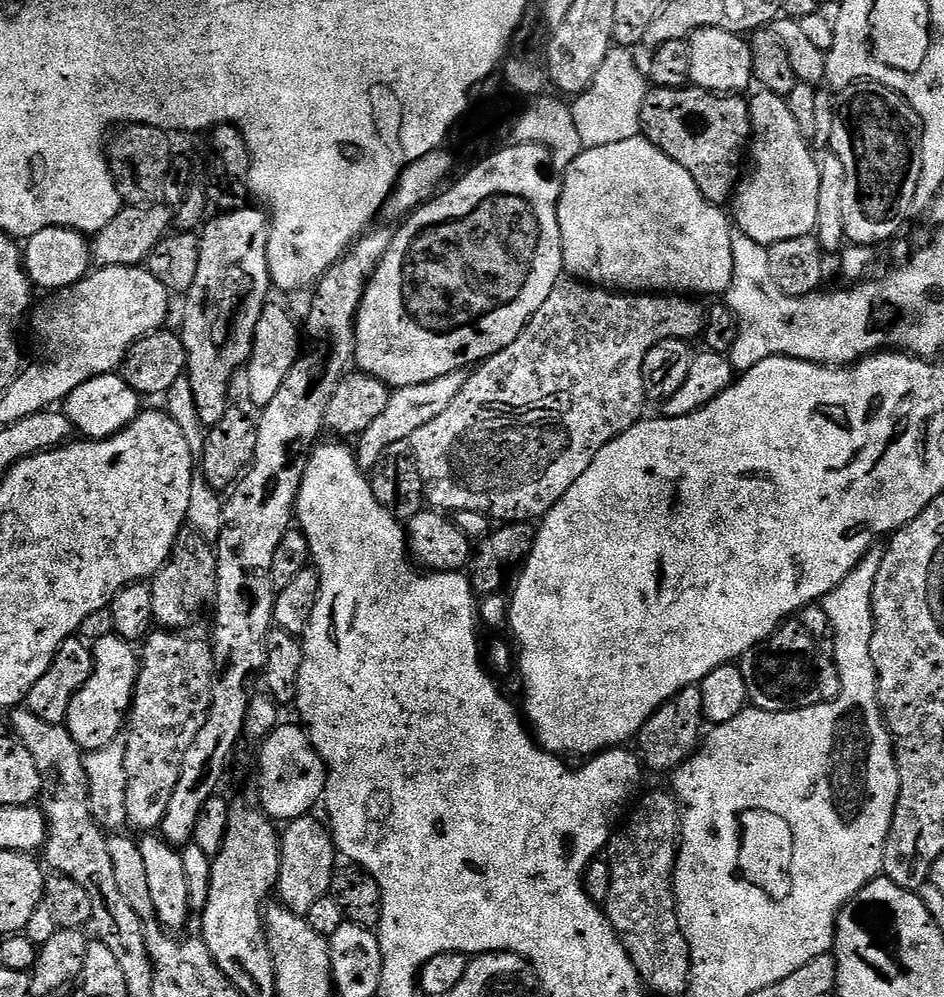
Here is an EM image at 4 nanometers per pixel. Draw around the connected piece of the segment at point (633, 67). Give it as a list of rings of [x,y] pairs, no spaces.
[[[614,46],[607,52],[594,82],[573,101],[571,111],[583,149],[614,145],[641,133],[641,110],[649,95],[650,84],[633,55],[635,53],[629,48]]]

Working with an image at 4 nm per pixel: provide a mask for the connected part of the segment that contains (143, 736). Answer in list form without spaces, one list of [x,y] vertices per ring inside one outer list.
[[[156,630],[156,631],[153,631],[152,635],[149,636],[147,640],[143,641],[143,644],[142,644],[142,667],[140,670],[140,678],[139,678],[138,682],[136,683],[136,698],[134,701],[134,707],[130,713],[130,732],[131,732],[131,728],[132,728],[132,734],[129,736],[129,738],[128,737],[126,738],[126,740],[127,740],[126,743],[128,746],[128,750],[126,752],[126,770],[127,770],[127,774],[128,774],[128,785],[126,786],[126,814],[128,815],[128,824],[131,825],[131,827],[133,827],[133,826],[136,827],[138,830],[137,833],[152,834],[152,833],[155,833],[157,831],[157,829],[159,829],[160,823],[162,822],[162,820],[164,818],[166,818],[166,810],[170,806],[170,798],[174,798],[174,790],[178,786],[178,782],[180,781],[180,775],[182,775],[184,772],[185,763],[192,751],[192,747],[194,746],[194,740],[196,738],[198,738],[199,731],[202,730],[202,728],[204,726],[206,726],[206,718],[208,717],[208,715],[210,714],[210,710],[212,709],[212,692],[214,689],[216,689],[216,682],[218,679],[218,660],[217,660],[217,664],[216,664],[217,653],[214,651],[214,648],[213,648],[213,652],[214,653],[212,653],[211,646],[208,645],[206,641],[195,640],[195,638],[192,637],[192,634],[185,634],[183,631],[180,631],[180,630]]]

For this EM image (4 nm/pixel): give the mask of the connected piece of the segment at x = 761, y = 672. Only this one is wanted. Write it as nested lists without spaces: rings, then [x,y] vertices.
[[[793,618],[783,624],[781,624],[780,629],[777,630],[768,640],[765,640],[764,643],[760,644],[758,647],[753,648],[751,653],[742,660],[742,667],[744,670],[744,677],[746,678],[747,690],[748,690],[748,698],[753,708],[761,708],[762,710],[766,710],[767,712],[793,712],[794,710],[802,710],[803,708],[810,707],[810,696],[814,696],[816,694],[816,688],[820,686],[820,680],[824,680],[824,676],[826,676],[826,672],[830,672],[830,668],[836,668],[836,666],[830,666],[830,662],[833,659],[827,651],[823,647],[820,647],[819,650],[810,650],[810,652],[806,652],[806,648],[810,648],[810,646],[814,646],[818,643],[817,637],[808,633],[808,628],[804,624],[799,624],[799,619]]]

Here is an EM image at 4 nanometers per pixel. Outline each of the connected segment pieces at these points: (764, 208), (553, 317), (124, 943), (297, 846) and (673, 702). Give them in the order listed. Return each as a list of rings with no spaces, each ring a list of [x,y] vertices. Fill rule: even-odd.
[[[760,90],[757,93],[748,104],[748,116],[752,120],[750,160],[752,156],[752,164],[756,169],[749,176],[747,173],[737,183],[730,212],[732,208],[731,215],[739,231],[754,238],[756,244],[767,246],[774,242],[786,242],[786,238],[802,238],[815,233],[818,222],[819,170],[809,141],[798,130],[798,122],[794,122],[794,114],[790,114],[787,99],[773,92]]]
[[[575,278],[561,279],[560,283],[554,286],[554,290],[550,290],[550,298],[546,298],[546,302],[538,306],[538,314],[530,318],[522,334],[518,334],[518,338],[514,338],[510,346],[506,346],[501,352],[479,365],[471,373],[473,376],[469,375],[465,379],[458,398],[454,398],[454,402],[450,402],[450,406],[446,406],[446,410],[442,410],[442,414],[434,418],[434,422],[426,422],[422,430],[414,430],[410,443],[414,450],[414,458],[418,462],[418,470],[422,474],[427,503],[433,509],[443,510],[448,514],[477,511],[478,514],[496,522],[536,522],[547,516],[566,494],[566,490],[570,490],[570,486],[574,486],[574,482],[578,482],[578,478],[586,474],[586,466],[594,462],[598,450],[602,450],[602,446],[606,446],[611,440],[639,424],[645,415],[646,397],[642,362],[646,362],[646,354],[666,340],[692,342],[695,336],[697,339],[703,333],[706,308],[695,302],[700,303],[684,294],[617,294],[615,291],[585,284]]]
[[[24,710],[11,713],[11,727],[19,740],[50,773],[51,783],[52,780],[56,783],[52,788],[52,801],[49,802],[48,808],[46,807],[46,819],[49,823],[46,841],[47,867],[51,871],[53,868],[54,871],[61,872],[64,875],[61,877],[67,878],[73,884],[82,885],[94,894],[95,899],[102,905],[102,912],[108,915],[108,920],[116,931],[115,943],[121,949],[124,947],[132,956],[143,953],[146,944],[142,939],[140,919],[126,900],[126,894],[122,894],[118,879],[115,878],[114,862],[107,849],[109,837],[92,813],[85,753],[76,745],[72,733],[63,723],[45,720],[35,711],[20,711]]]
[[[315,815],[300,816],[296,820],[287,821],[285,830],[280,836],[280,881],[276,883],[279,903],[292,912],[307,914],[310,906],[318,902],[318,898],[329,895],[332,887],[332,876],[338,870],[338,853],[333,833],[323,819],[315,820]]]
[[[699,687],[683,688],[676,696],[671,696],[641,728],[638,737],[639,755],[643,763],[652,768],[657,768],[665,774],[685,764],[694,755],[702,743],[706,732],[702,694]]]

